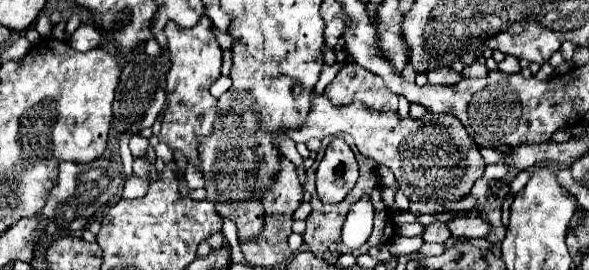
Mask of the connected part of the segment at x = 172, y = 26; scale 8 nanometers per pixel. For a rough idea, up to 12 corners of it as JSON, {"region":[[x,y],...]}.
{"region":[[213,22],[165,26],[171,52],[159,142],[199,168],[223,52]]}

